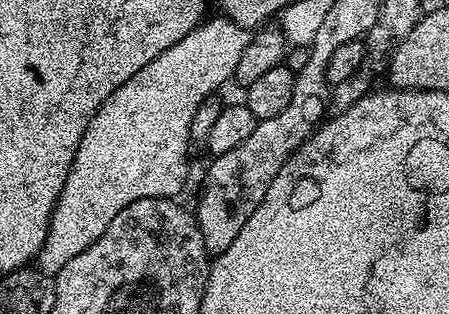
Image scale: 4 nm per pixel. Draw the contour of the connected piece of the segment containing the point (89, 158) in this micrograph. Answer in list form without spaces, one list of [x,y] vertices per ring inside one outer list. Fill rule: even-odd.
[[[208,18],[188,35],[181,37],[177,45],[169,45],[165,53],[129,77],[129,81],[118,87],[97,109],[85,129],[85,137],[81,137],[69,177],[51,214],[49,233],[37,256],[38,270],[44,275],[53,277],[66,263],[73,261],[77,253],[85,253],[85,249],[89,249],[89,245],[93,245],[93,241],[97,241],[101,233],[109,229],[109,221],[113,221],[121,209],[133,205],[133,201],[178,196],[187,179],[187,142],[193,113],[197,113],[203,100],[216,94],[211,83],[232,82],[237,61],[241,61],[241,53],[245,53],[245,45],[249,42],[248,28],[237,25],[232,19],[218,18]]]

